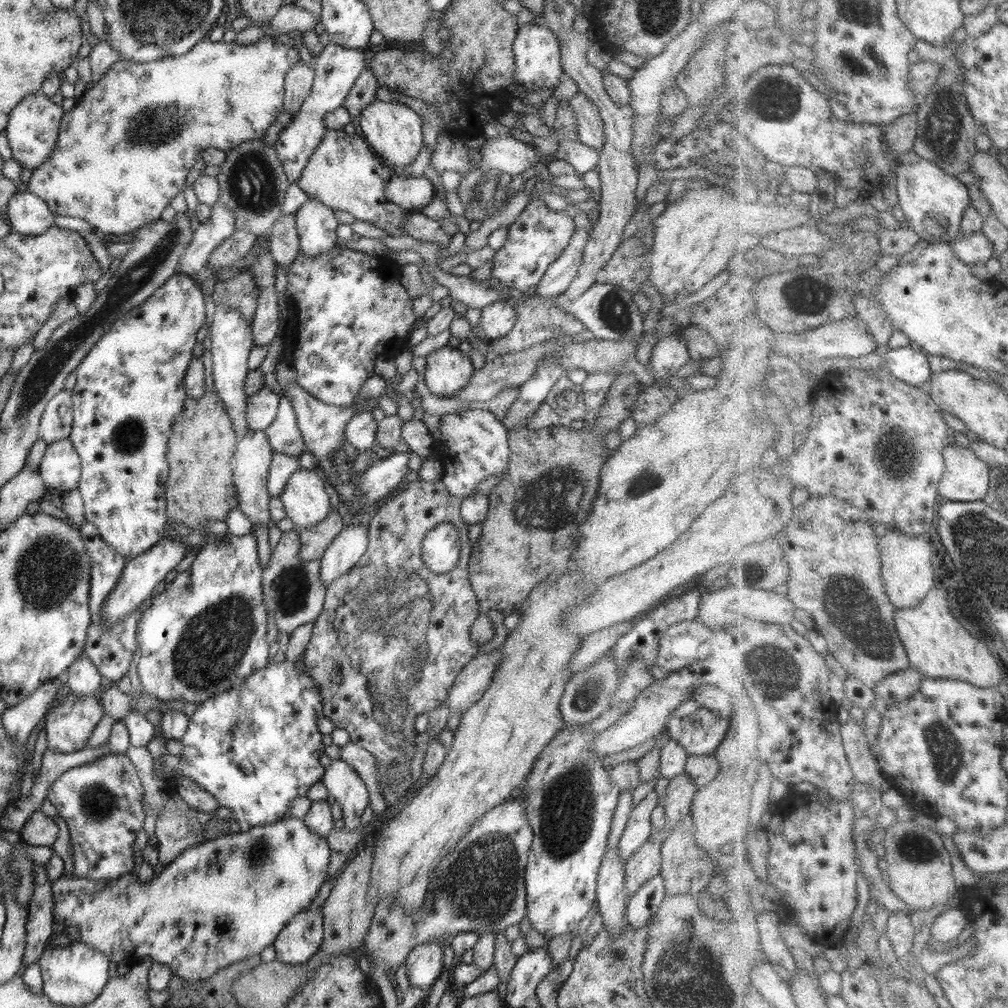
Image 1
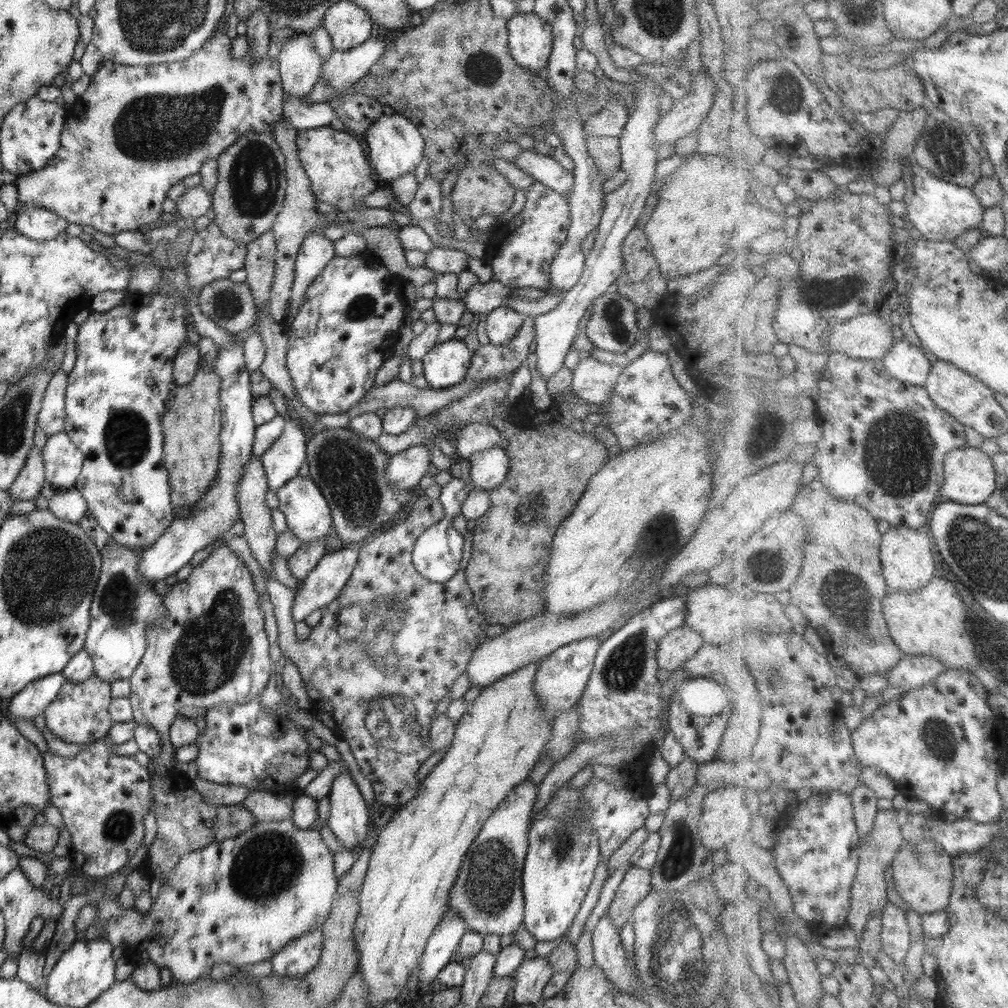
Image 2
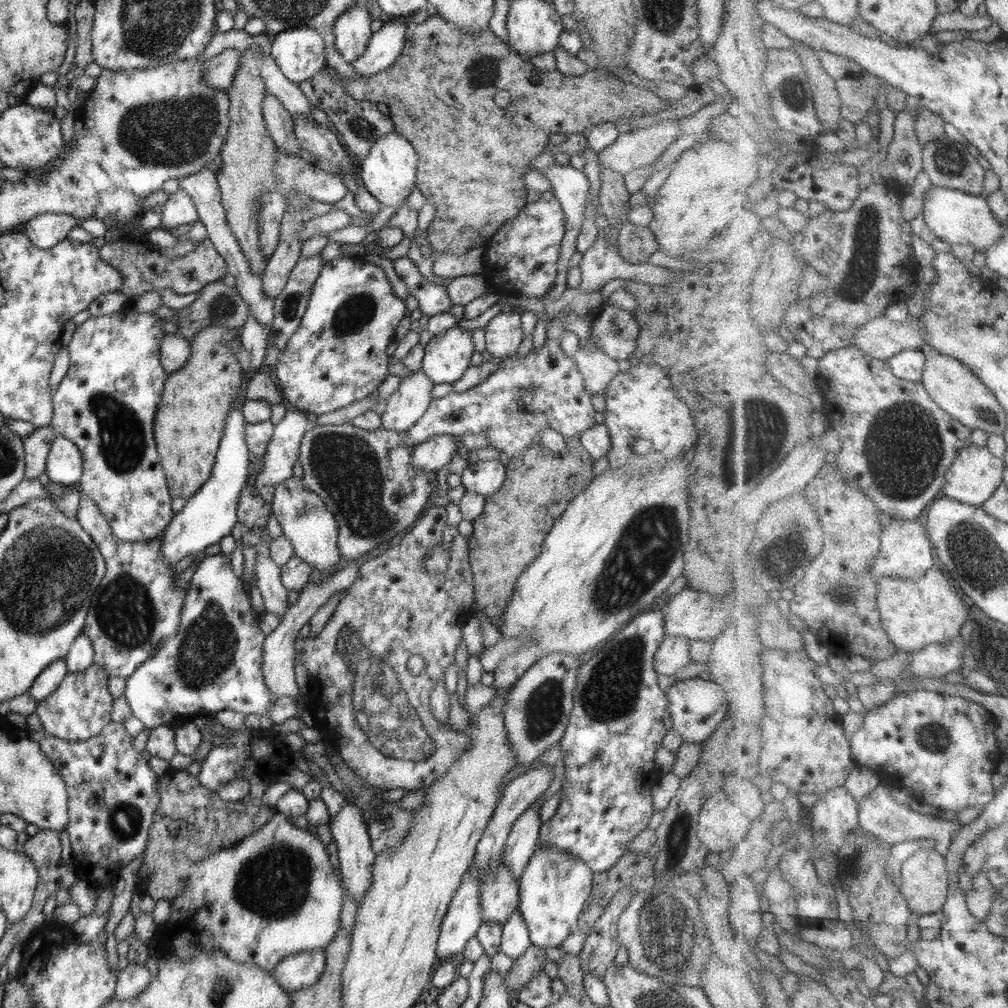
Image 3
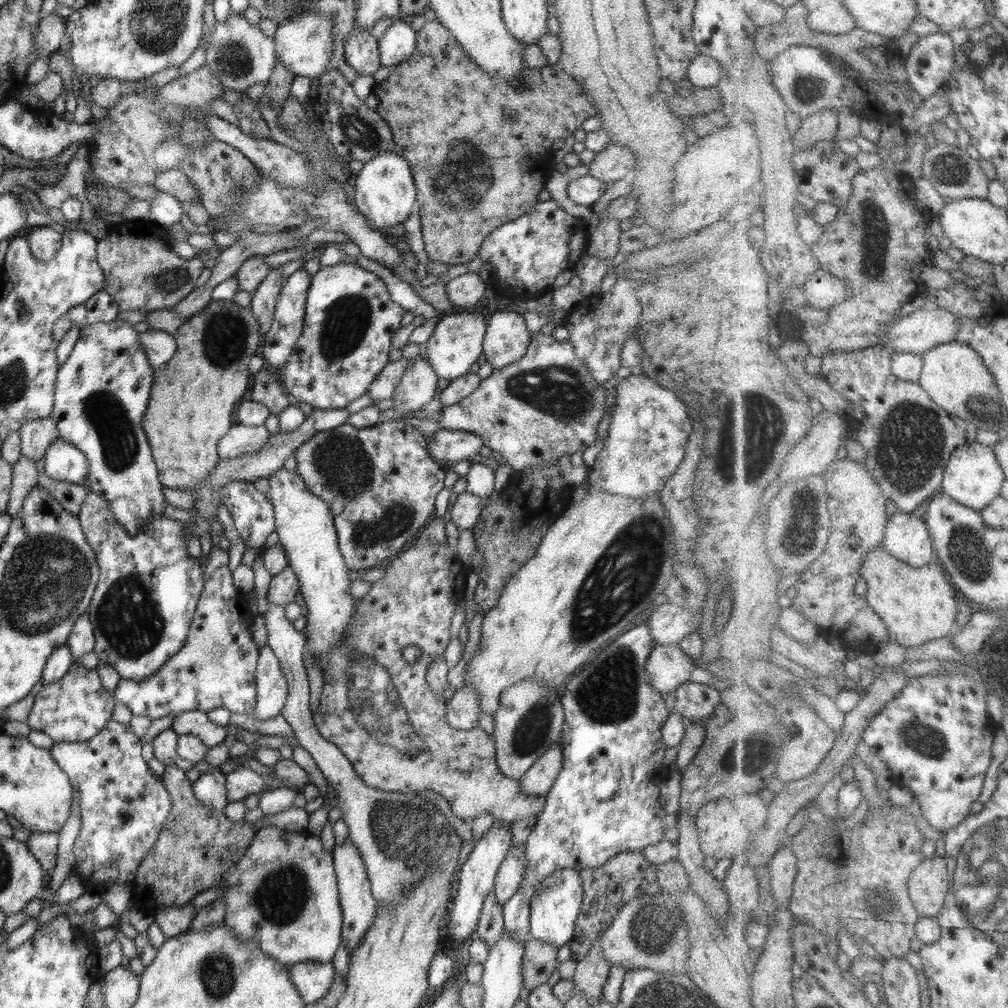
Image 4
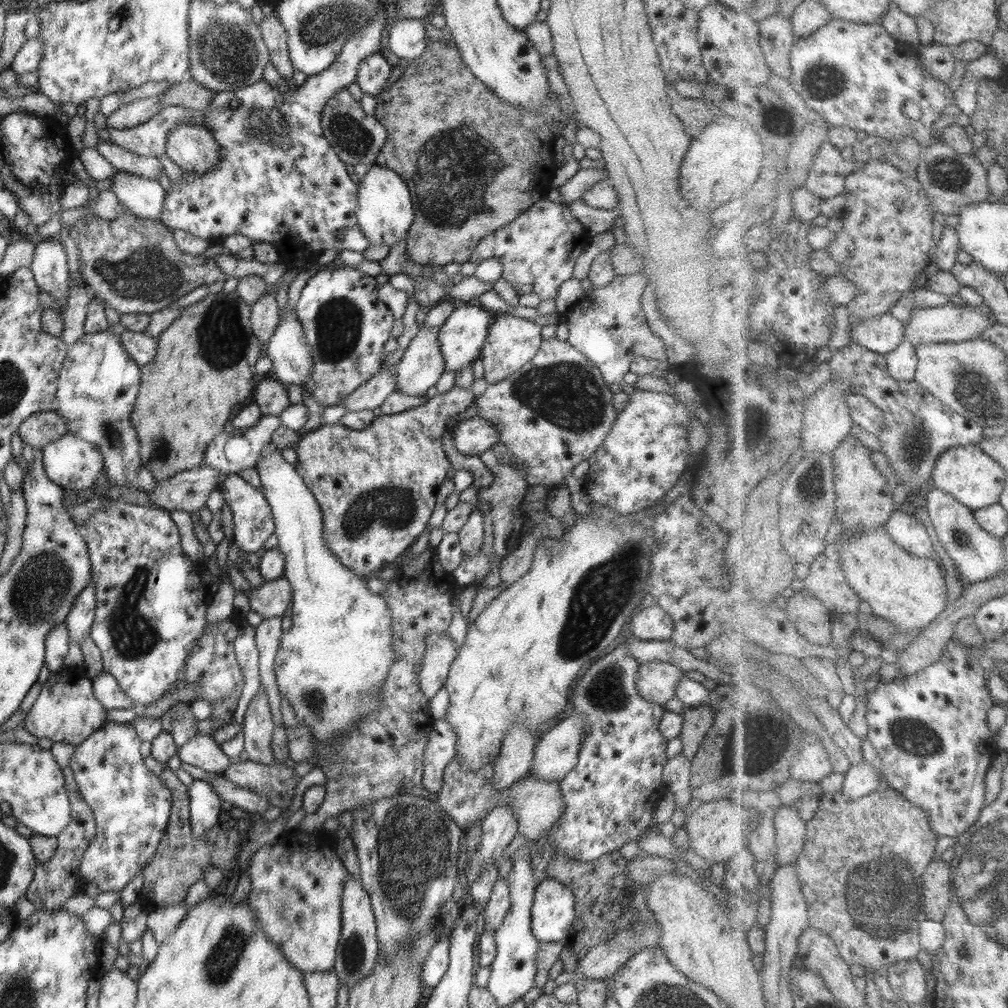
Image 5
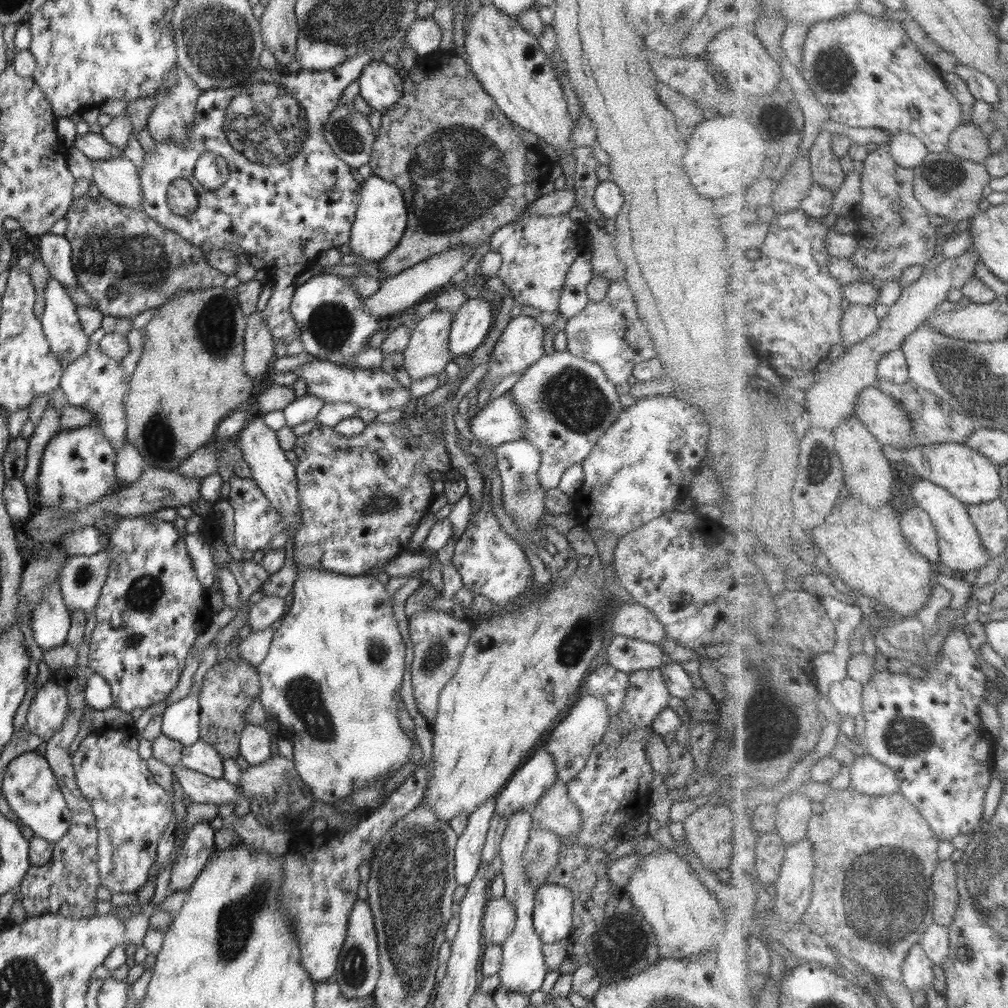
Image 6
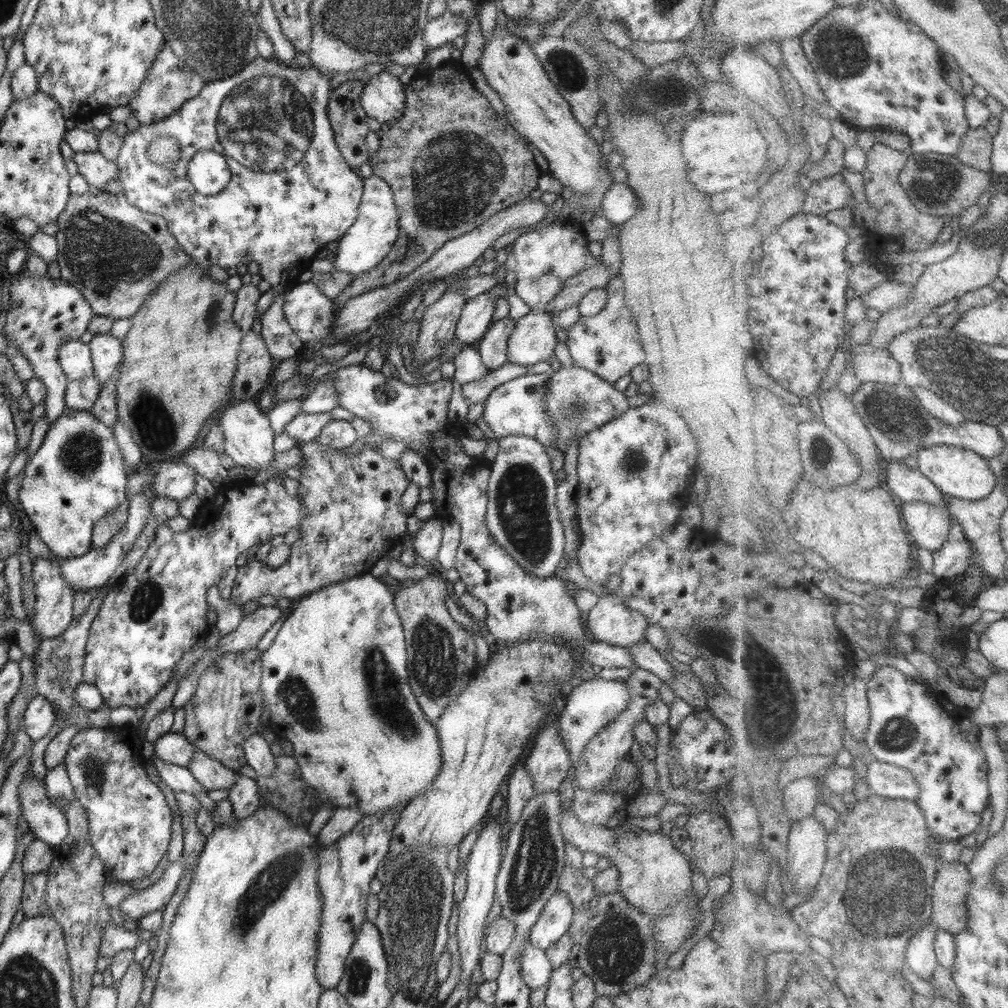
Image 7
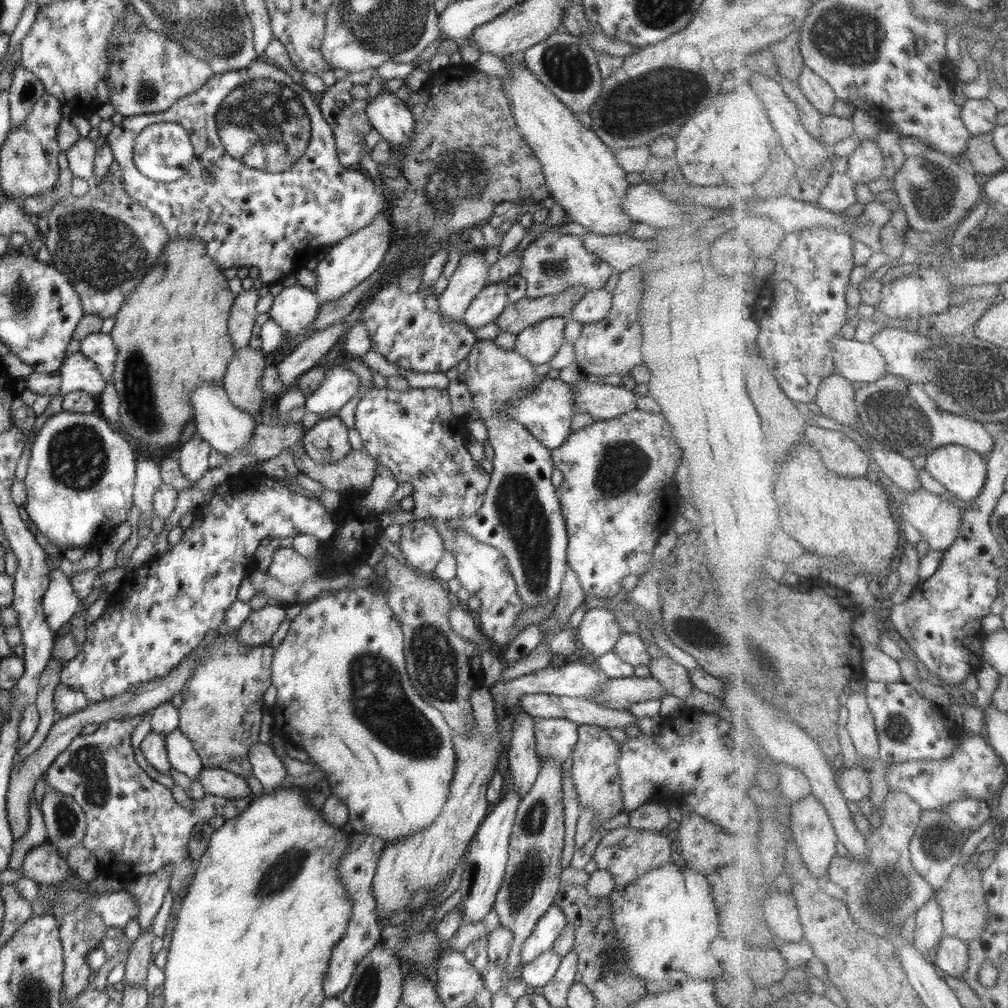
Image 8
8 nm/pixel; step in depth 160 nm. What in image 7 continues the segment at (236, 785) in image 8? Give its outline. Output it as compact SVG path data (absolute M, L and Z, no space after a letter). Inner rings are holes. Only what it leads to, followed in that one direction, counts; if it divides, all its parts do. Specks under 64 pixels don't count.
M197 748L187 769L208 791L220 790L220 788L231 790L237 782L235 771Z

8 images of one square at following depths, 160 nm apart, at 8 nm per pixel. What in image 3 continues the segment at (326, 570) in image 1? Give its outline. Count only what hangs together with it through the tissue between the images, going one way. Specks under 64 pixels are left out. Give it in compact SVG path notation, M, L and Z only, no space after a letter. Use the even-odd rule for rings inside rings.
M354 559L351 563L342 570L336 571L334 574L323 575L321 580L316 584L314 582L306 584L304 589L300 590L300 596L294 605L289 605L286 614L283 616L279 625L274 631L265 636L263 642L263 657L262 666L264 682L268 690L273 694L273 700L276 701L281 696L290 696L290 698L299 698L300 688L294 680L295 667L295 642L300 637L299 632L302 626L317 613L317 610L334 594L344 592L352 584L356 582L359 575L360 565L363 559Z

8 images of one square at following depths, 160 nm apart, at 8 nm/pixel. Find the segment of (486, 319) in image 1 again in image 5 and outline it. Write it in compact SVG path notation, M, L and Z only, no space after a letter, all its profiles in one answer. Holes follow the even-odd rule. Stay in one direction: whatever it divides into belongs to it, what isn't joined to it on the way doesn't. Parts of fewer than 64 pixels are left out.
M506 312L493 315L486 342L481 350L485 370L483 377L486 382L488 384L500 382L530 362L536 356L543 341L540 330L541 326L537 322L519 316L512 316Z

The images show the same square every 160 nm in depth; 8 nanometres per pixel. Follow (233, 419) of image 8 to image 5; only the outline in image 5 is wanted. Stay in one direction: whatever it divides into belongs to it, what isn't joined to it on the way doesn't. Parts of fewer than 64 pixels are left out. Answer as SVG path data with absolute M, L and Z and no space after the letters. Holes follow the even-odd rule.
M272 442L262 450L254 468L260 473L261 490L272 510L274 535L279 542L277 547L285 556L283 577L290 582L292 591L292 626L281 634L274 674L279 695L289 700L297 718L301 718L300 725L306 725L314 738L312 758L297 762L293 768L301 779L304 774L320 767L321 748L329 744L338 735L338 731L348 729L353 722L359 722L359 718L365 718L379 706L379 694L386 675L397 658L392 648L393 618L386 600L380 594L374 594L363 577L344 566L329 551L323 539L322 506L297 474L295 466L284 460L281 451L276 450Z

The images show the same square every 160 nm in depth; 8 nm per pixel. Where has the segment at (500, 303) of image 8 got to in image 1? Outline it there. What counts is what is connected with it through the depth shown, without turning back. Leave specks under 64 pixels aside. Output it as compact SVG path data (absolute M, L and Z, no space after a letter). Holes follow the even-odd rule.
M450 345L428 354L425 361L426 370L422 377L431 392L441 398L451 398L454 393L462 390L469 383L475 371L470 357Z

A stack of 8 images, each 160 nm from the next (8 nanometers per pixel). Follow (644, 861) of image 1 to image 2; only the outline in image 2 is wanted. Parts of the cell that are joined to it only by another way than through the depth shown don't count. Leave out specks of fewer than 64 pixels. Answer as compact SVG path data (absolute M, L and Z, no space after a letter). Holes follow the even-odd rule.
M631 865L609 904L609 917L616 927L622 928L632 918L634 907L653 890L651 870Z

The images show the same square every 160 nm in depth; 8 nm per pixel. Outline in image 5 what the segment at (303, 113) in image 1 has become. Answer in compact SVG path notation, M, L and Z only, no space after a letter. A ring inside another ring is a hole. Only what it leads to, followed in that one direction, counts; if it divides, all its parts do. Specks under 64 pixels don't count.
M400 18L396 22L391 24L390 32L388 32L388 49L396 55L398 58L404 58L404 60L413 61L422 56L426 49L429 36L426 35L425 23L427 20L412 19L412 18Z

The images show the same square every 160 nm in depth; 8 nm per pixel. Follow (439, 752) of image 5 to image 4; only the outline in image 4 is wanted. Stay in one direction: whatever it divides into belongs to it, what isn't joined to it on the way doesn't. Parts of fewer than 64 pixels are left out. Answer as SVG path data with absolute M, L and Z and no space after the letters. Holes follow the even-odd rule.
M464 684L446 701L445 719L452 729L469 730L479 727L479 696L472 684Z

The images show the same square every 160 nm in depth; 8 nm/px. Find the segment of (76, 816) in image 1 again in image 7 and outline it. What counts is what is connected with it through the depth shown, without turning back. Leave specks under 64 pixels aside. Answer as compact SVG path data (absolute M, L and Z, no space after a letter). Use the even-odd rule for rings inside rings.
M92 727L73 736L63 760L75 796L87 814L89 841L102 859L107 883L131 884L132 880L140 880L152 874L168 852L173 831L173 812L160 787L152 782L144 770L144 760L140 760L141 748L138 748L136 742L138 741L130 743L126 730Z

